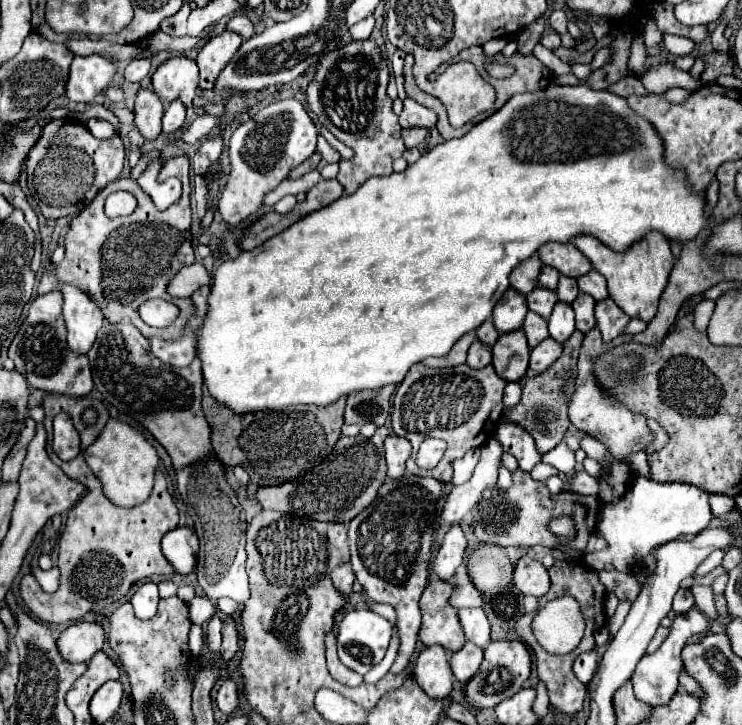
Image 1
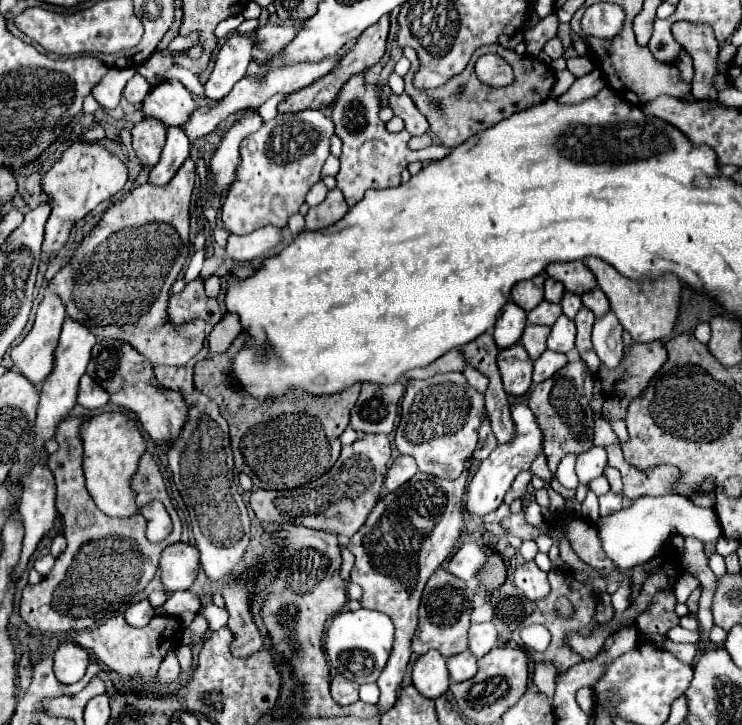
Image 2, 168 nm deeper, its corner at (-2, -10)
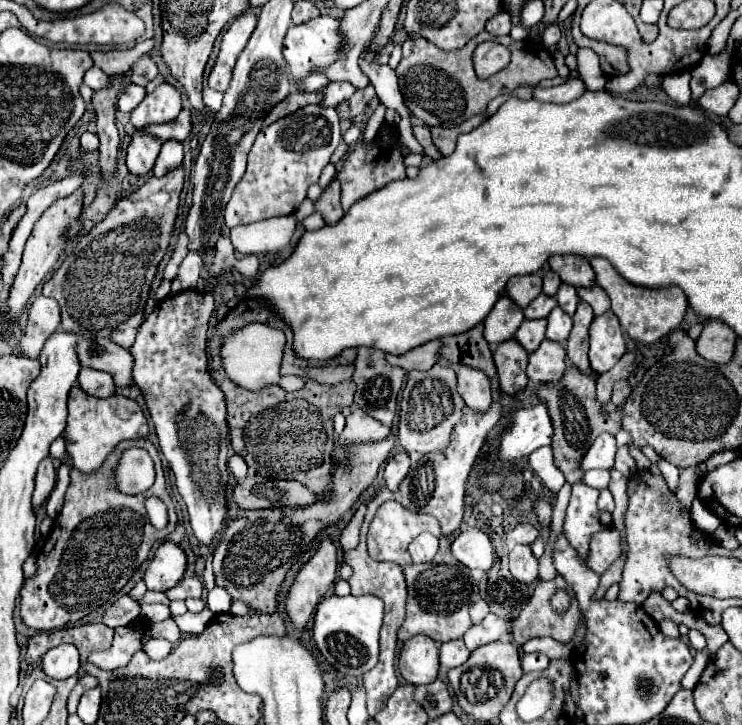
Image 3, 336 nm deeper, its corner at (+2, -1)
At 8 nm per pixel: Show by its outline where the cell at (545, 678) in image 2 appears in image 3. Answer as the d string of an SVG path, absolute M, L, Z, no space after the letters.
M531 638L527 640L523 646L523 652L543 652L549 658L561 658L561 656L569 656L569 646L559 644L553 638Z

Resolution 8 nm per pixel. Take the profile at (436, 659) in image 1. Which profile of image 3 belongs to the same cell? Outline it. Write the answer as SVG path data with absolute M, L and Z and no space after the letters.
M423 634L409 638L399 654L397 666L399 674L413 686L433 682L439 670L439 654L435 642Z

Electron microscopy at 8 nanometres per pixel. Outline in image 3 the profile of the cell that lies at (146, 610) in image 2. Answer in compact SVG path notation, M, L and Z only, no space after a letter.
M121 596L115 604L111 604L105 614L103 614L103 624L109 628L119 628L119 626L127 626L131 622L135 622L139 618L141 606L137 604L137 600L129 598L129 596Z

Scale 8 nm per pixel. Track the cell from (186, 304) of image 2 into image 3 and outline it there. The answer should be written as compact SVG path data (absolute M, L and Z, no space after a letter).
M184 290L178 294L171 294L161 300L149 318L141 324L133 346L129 348L133 356L133 380L141 388L151 420L155 424L159 446L163 456L169 460L169 466L175 474L175 484L181 498L189 510L189 522L197 536L197 540L205 546L211 546L221 532L227 516L227 502L225 502L225 484L229 478L229 430L227 430L227 412L225 412L225 398L219 386L211 380L209 374L209 360L205 354L207 346L207 330L209 320L216 308L213 294L197 292L197 290Z

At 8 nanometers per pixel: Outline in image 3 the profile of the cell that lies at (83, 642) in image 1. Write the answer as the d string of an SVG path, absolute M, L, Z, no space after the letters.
M61 644L61 646L51 648L41 660L41 670L49 678L59 678L59 680L75 676L79 670L77 648L73 644Z

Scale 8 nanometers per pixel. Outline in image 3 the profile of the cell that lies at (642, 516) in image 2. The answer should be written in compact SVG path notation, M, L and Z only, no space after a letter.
M699 498L693 500L691 520L693 520L693 524L697 526L697 530L701 530L701 532L705 532L705 534L713 534L713 532L717 530L717 526L721 524L721 520L709 510L707 504L705 504L703 500L699 500Z

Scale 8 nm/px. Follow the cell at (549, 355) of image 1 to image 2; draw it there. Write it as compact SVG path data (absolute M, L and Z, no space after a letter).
M545 351L537 361L535 361L535 369L533 369L533 383L541 383L545 379L549 379L553 373L557 373L563 365L567 363L567 357L563 353L557 351Z

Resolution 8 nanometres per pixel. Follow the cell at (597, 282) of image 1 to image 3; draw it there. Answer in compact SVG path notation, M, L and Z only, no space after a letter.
M591 286L591 288L577 288L579 292L579 298L585 300L593 312L599 316L599 314L605 314L609 310L609 296L605 294L605 290L601 286Z

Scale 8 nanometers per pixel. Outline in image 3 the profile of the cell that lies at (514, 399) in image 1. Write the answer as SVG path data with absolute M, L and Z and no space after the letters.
M545 404L533 408L521 408L513 412L509 428L503 432L497 458L499 462L515 462L529 456L541 446L549 446L553 438L553 424Z

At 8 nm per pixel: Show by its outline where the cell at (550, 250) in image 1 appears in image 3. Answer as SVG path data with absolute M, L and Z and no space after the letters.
M575 254L553 256L553 258L549 258L549 266L553 272L559 274L559 278L565 284L571 284L575 288L579 288L579 286L589 288L595 284L595 272L593 272L589 260L583 256L575 256Z

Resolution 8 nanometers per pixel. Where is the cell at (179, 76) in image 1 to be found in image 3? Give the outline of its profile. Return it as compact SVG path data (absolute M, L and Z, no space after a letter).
M161 84L155 92L147 94L143 102L131 112L129 122L133 128L143 130L149 124L171 122L181 112L181 94L171 84Z

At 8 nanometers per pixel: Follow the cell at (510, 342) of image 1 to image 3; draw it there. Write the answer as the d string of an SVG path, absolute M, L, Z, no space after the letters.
M515 338L501 342L497 346L497 350L493 352L499 384L501 384L501 390L505 394L513 396L513 394L525 390L525 386L529 384L529 378L525 374L527 356L529 354Z

